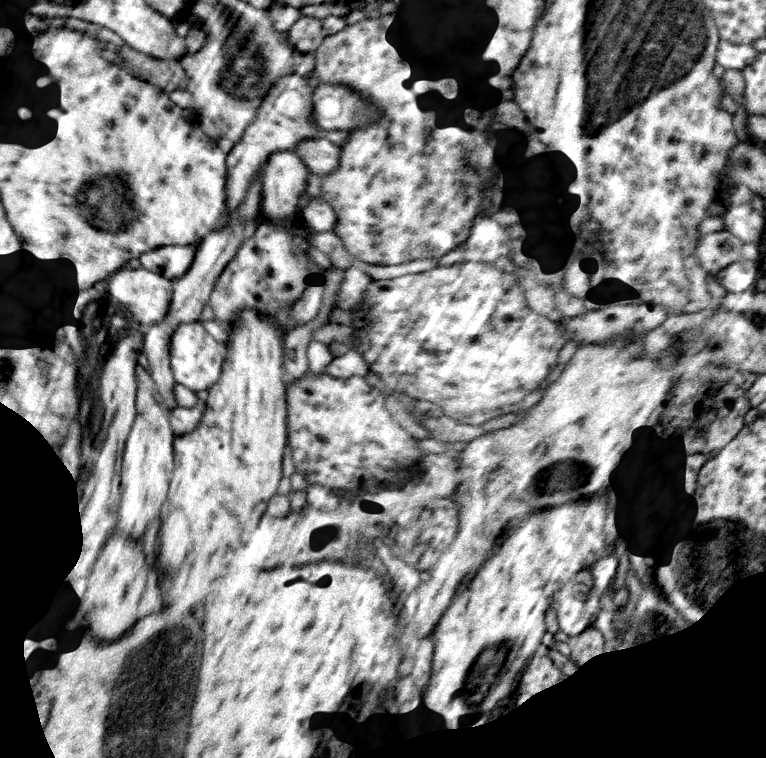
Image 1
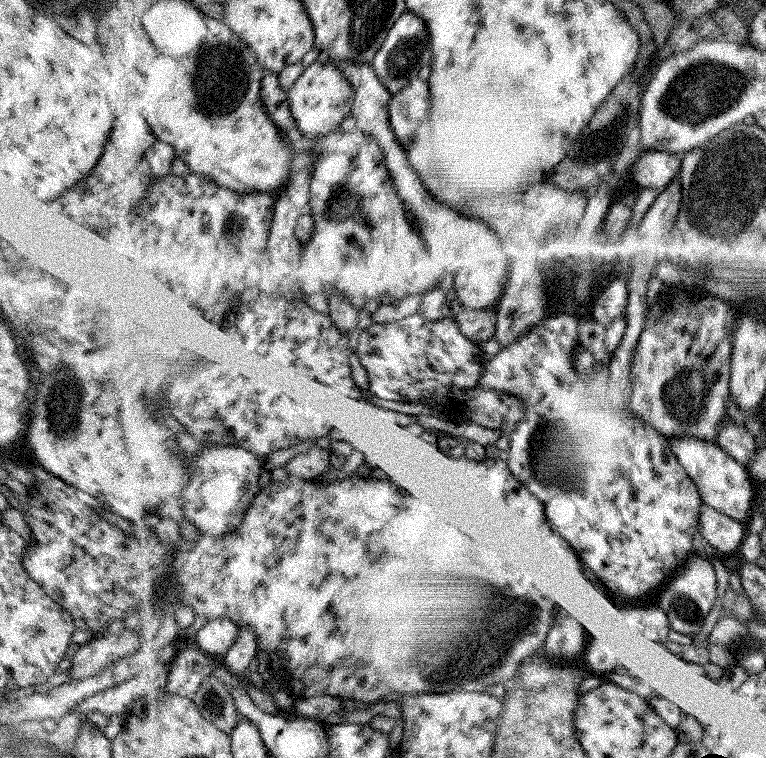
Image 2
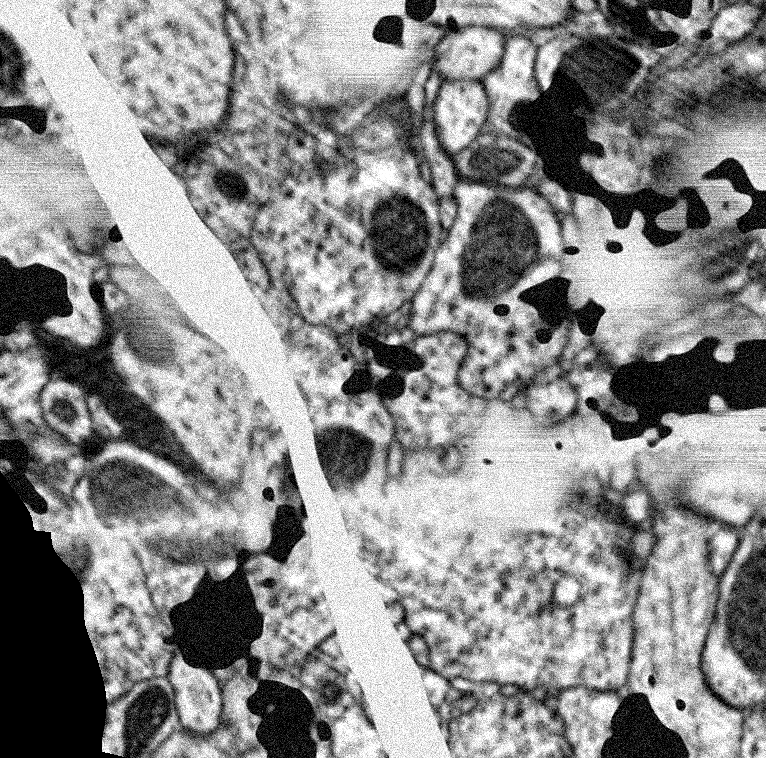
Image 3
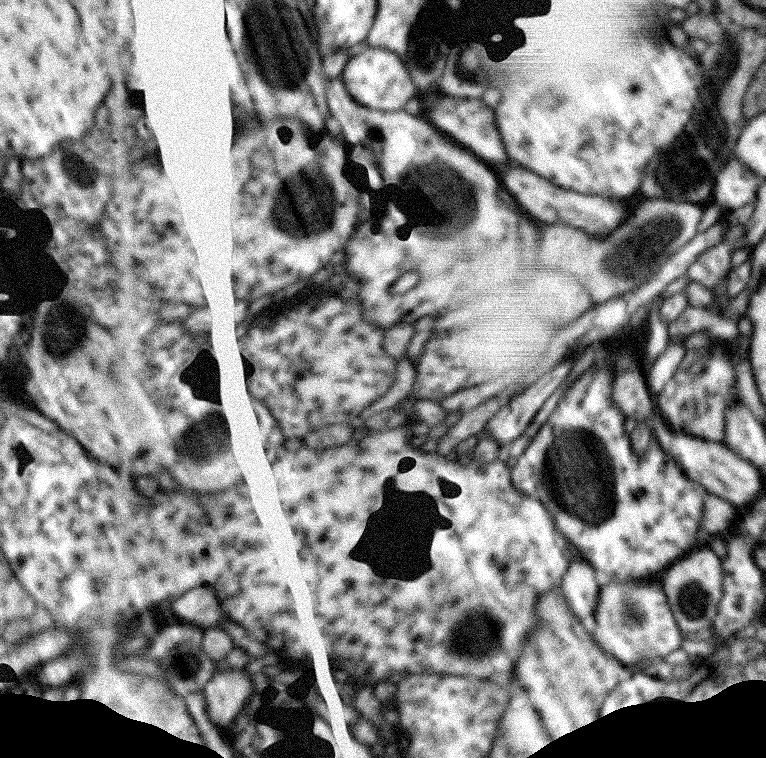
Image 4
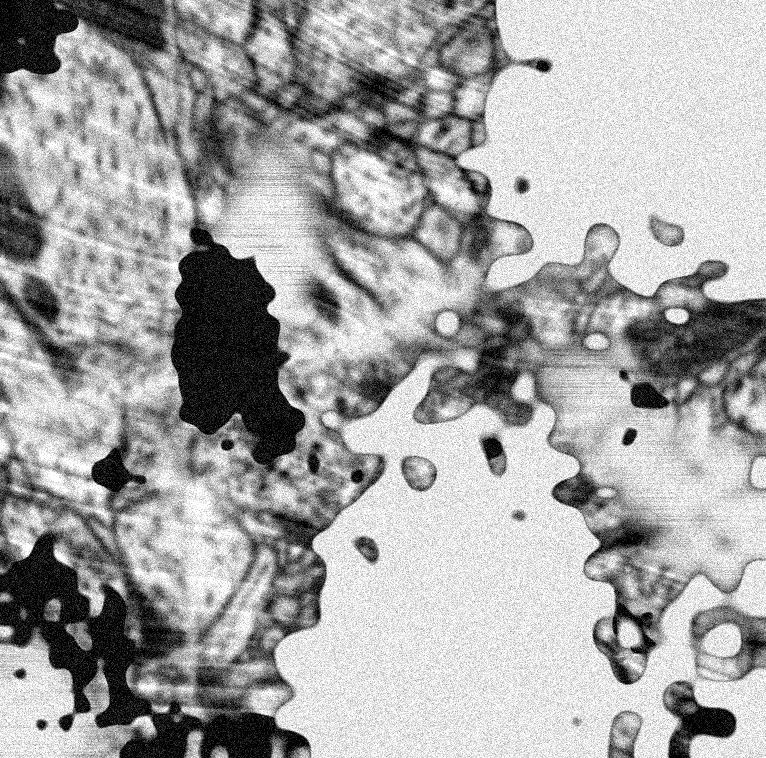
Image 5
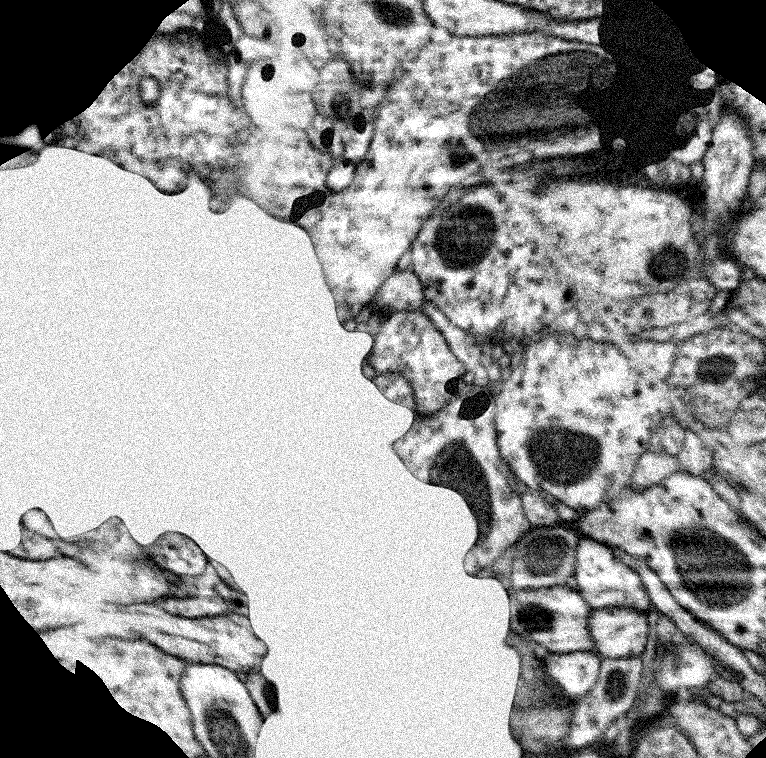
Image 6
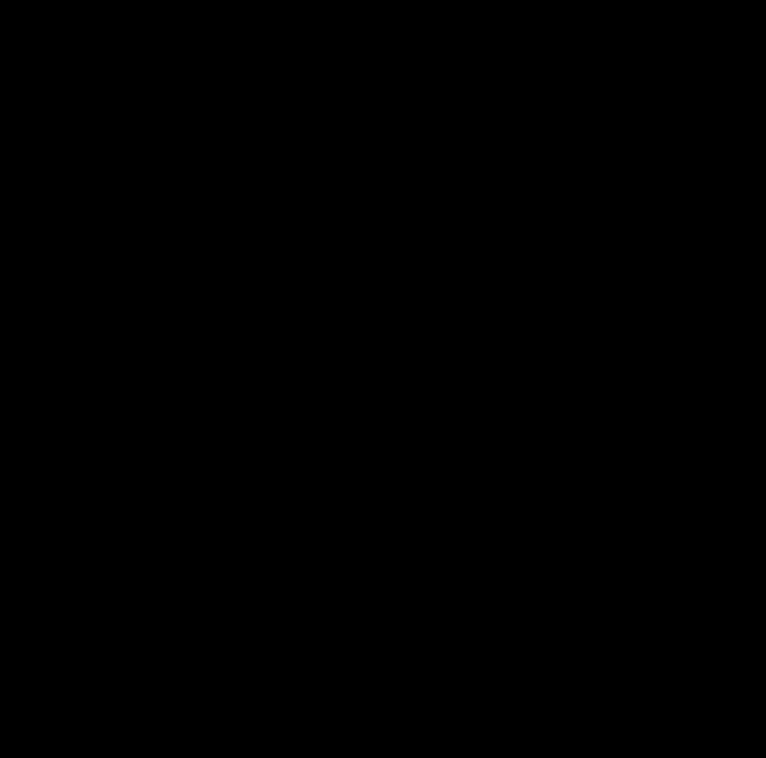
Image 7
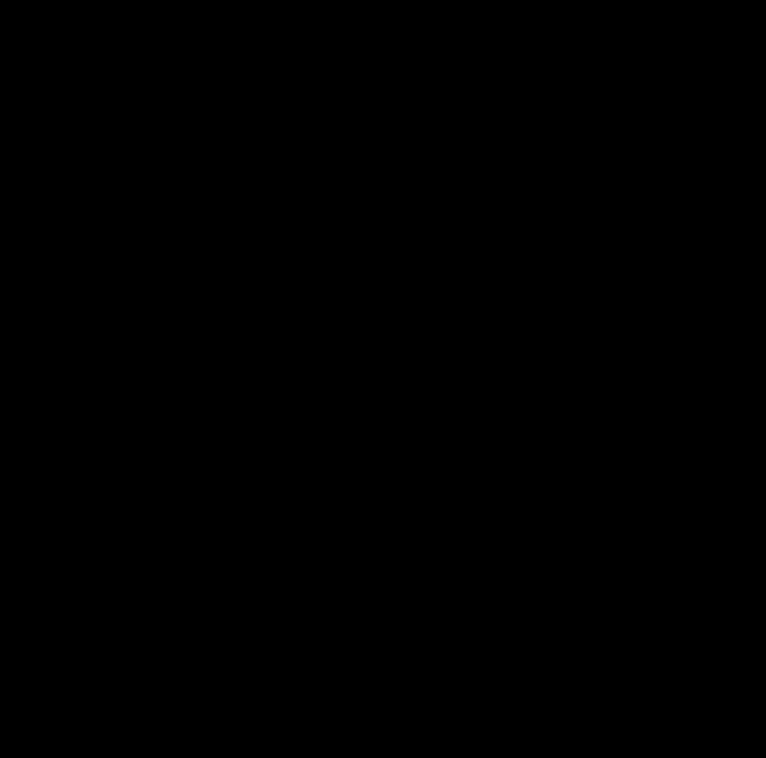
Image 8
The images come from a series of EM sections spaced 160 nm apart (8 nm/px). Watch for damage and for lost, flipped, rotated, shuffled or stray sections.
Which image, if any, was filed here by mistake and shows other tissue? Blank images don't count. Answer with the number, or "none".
none

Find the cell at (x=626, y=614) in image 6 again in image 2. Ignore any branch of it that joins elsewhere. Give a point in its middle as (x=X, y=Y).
(x=279, y=27)

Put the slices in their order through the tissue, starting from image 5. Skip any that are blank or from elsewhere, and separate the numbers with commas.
5, 1, 2, 4, 3, 6

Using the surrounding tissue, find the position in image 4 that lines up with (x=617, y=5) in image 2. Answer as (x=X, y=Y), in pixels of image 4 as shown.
(x=718, y=54)

